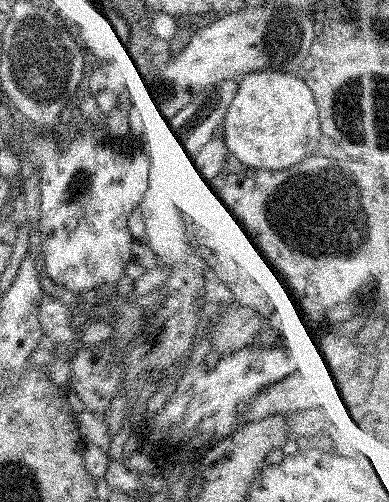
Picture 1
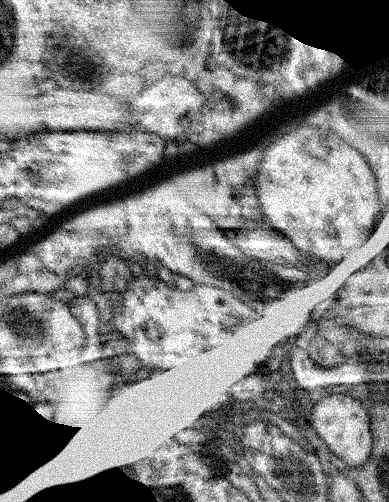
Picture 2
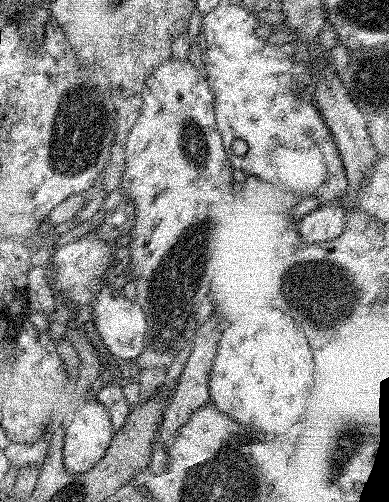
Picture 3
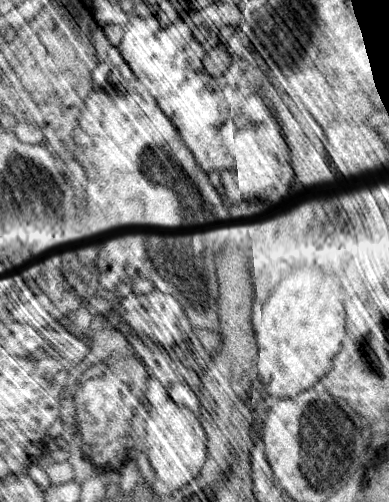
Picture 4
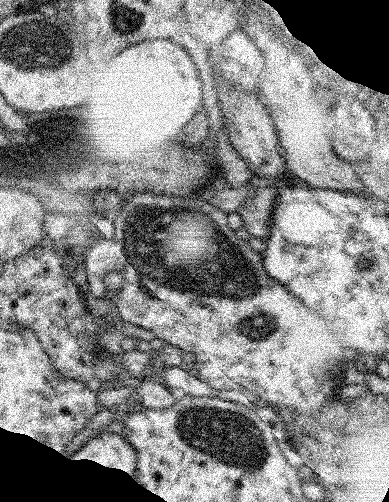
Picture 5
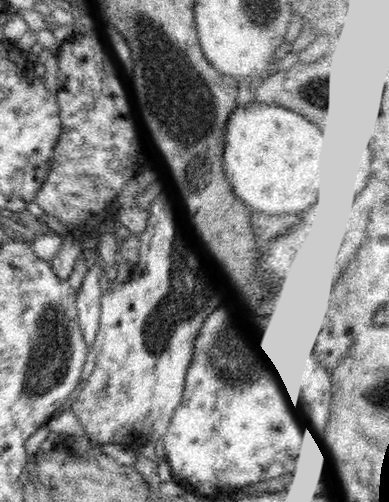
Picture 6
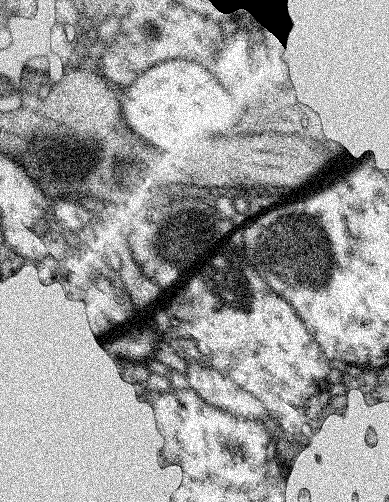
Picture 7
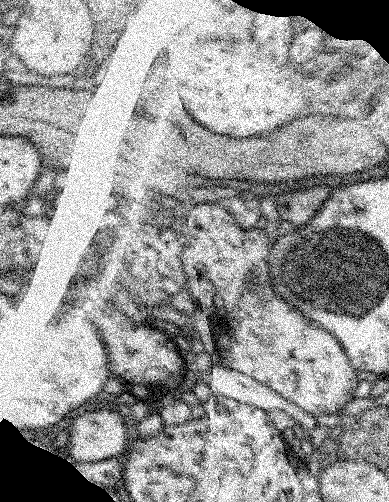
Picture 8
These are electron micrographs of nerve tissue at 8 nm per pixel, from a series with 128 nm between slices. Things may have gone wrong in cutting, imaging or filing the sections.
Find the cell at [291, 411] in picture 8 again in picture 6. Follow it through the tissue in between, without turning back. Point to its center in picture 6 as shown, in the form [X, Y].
[89, 294]

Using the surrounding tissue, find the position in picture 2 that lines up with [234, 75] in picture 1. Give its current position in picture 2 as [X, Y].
[358, 286]

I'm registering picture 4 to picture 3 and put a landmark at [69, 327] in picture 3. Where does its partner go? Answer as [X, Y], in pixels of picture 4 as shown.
[101, 348]

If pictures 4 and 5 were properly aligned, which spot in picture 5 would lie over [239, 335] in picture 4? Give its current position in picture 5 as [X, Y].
[113, 160]

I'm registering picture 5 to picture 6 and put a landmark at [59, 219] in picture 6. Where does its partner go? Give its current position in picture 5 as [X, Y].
[122, 379]

